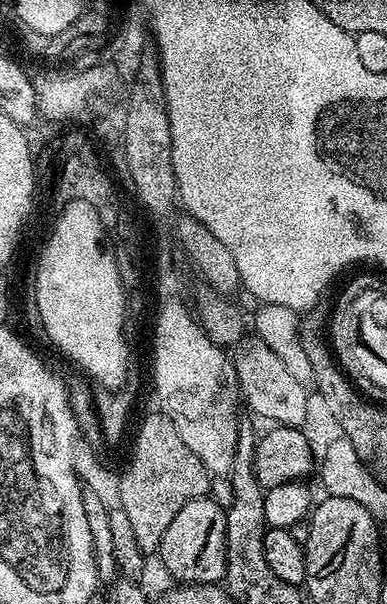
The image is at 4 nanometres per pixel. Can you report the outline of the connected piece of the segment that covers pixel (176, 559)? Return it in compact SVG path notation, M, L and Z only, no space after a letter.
M212 496L191 499L187 507L181 508L179 515L171 519L159 546L159 558L165 569L174 577L174 582L187 585L215 585L224 582L227 567L225 550L225 510L213 502Z

